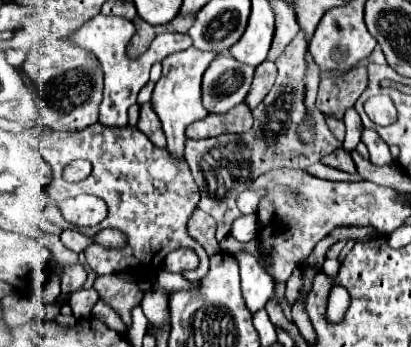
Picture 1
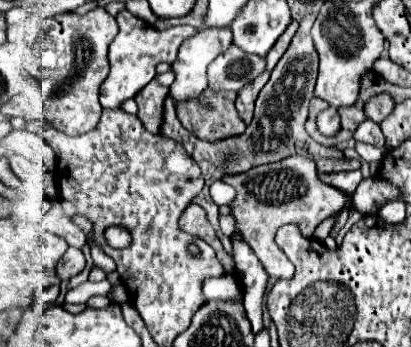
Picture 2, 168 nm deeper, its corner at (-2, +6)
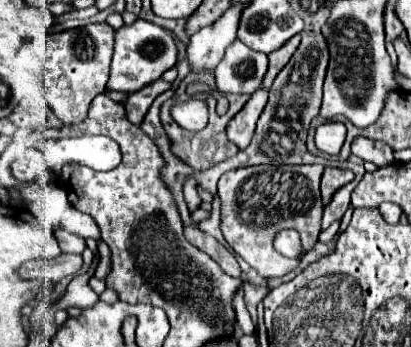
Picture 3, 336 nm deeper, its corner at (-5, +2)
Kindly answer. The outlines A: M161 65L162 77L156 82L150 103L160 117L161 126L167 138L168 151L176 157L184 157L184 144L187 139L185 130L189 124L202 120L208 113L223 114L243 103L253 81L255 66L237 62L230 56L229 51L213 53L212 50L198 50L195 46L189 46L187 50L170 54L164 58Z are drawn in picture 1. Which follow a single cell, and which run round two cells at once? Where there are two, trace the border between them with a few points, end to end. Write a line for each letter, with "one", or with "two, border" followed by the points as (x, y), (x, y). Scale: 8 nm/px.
A: two, border (218, 53), (203, 72), (200, 85), (202, 105), (208, 112)

